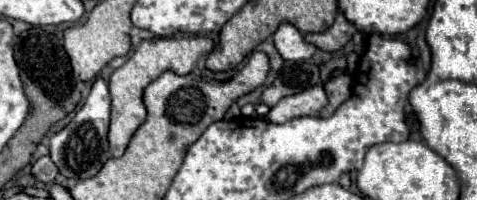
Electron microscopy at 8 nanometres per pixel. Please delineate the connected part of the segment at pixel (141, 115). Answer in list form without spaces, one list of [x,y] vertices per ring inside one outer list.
[[[189,35],[189,37],[177,37],[177,39],[145,39],[139,43],[139,47],[133,51],[129,61],[125,61],[119,69],[113,71],[109,77],[109,91],[111,91],[111,125],[109,125],[109,147],[113,157],[121,157],[133,137],[133,133],[143,125],[147,117],[147,109],[143,103],[143,91],[145,87],[155,81],[163,71],[175,71],[179,75],[189,75],[193,65],[197,65],[197,59],[213,49],[213,41],[209,37],[201,35]]]

